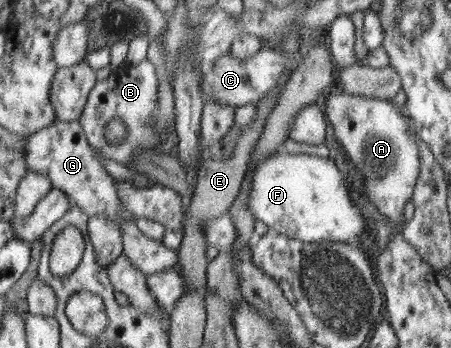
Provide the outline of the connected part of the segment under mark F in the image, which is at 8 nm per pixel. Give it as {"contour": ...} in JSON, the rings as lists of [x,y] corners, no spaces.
{"contour":[[[282,151],[264,158],[254,166],[249,208],[255,221],[258,219],[276,233],[307,243],[330,240],[358,245],[368,226],[362,210],[352,202],[340,168],[328,157]]]}

